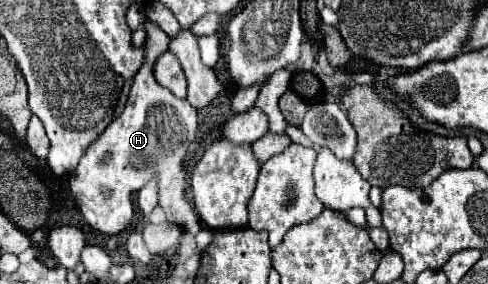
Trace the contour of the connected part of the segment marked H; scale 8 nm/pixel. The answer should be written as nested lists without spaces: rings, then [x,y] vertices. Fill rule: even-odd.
[[[145,20],[145,60],[133,78],[133,86],[125,104],[123,114],[113,120],[105,132],[87,148],[79,166],[75,168],[69,186],[71,194],[83,212],[83,218],[91,228],[103,234],[119,234],[123,232],[133,218],[133,194],[139,192],[153,174],[159,176],[159,204],[167,214],[167,220],[189,230],[199,224],[195,210],[185,200],[185,170],[183,158],[185,152],[195,138],[197,132],[197,110],[181,98],[175,98],[169,90],[157,84],[153,76],[153,64],[159,60],[163,52],[169,48],[169,36],[153,24],[153,20]],[[109,152],[111,160],[101,164],[101,156]]]

